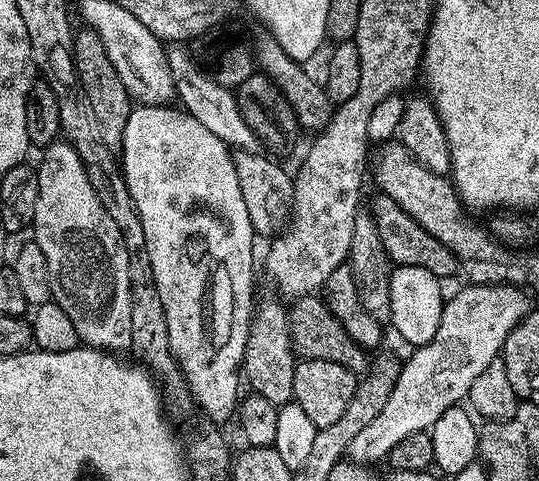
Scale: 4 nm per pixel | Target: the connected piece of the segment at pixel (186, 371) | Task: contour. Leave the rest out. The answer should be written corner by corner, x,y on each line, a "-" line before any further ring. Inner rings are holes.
168,104
164,105
142,105
130,108
129,118
120,126
121,129
121,161
119,170
125,178
125,186
131,195
131,199
137,208
139,219
143,223
143,239
145,240
145,254
151,263
155,291
159,291
159,303
163,303
163,311
167,319
167,335
169,336
169,350
177,365
181,368
185,382
188,383
193,393
193,400
198,406
210,409
213,413
221,413
224,409
232,410
238,402
237,377
239,381
239,370
245,360
245,344
249,338
249,327
251,318
254,316
253,309
253,241
255,234
251,227
251,215
247,215
247,203
243,203
243,190
239,187
239,175
235,171
233,162
234,154
228,145
219,139
199,119
186,113
184,108
169,109

